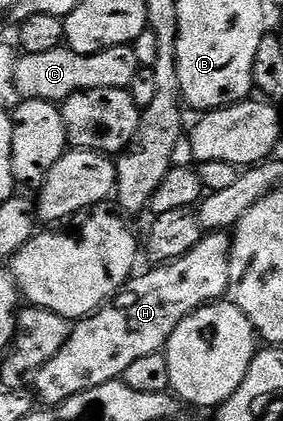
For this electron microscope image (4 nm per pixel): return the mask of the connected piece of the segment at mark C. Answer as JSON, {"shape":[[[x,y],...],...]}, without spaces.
{"shape":[[[117,45],[108,47],[99,53],[77,53],[69,47],[63,47],[56,51],[43,51],[41,55],[31,53],[19,56],[16,67],[16,87],[19,98],[27,101],[53,101],[61,103],[80,91],[92,91],[93,89],[129,89],[132,79],[136,79],[140,66],[136,59],[136,51],[133,45]]]}

